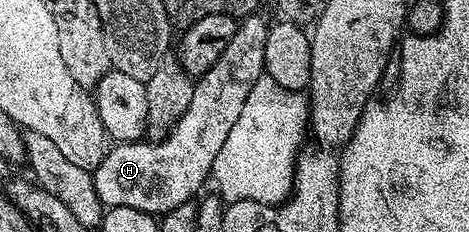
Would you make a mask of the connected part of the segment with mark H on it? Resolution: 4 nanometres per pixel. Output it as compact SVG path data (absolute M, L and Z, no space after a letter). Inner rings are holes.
M251 16L238 22L238 30L228 42L228 48L224 48L220 58L195 81L188 112L184 112L182 119L162 141L119 142L107 149L104 160L92 172L96 196L100 196L103 207L136 208L145 214L161 216L172 212L172 208L180 208L180 204L191 201L199 193L197 190L208 182L216 155L220 153L224 140L228 140L228 132L232 132L232 124L236 124L236 119L244 108L244 100L248 100L248 92L252 92L256 80L264 77L264 40L268 22L258 17Z

